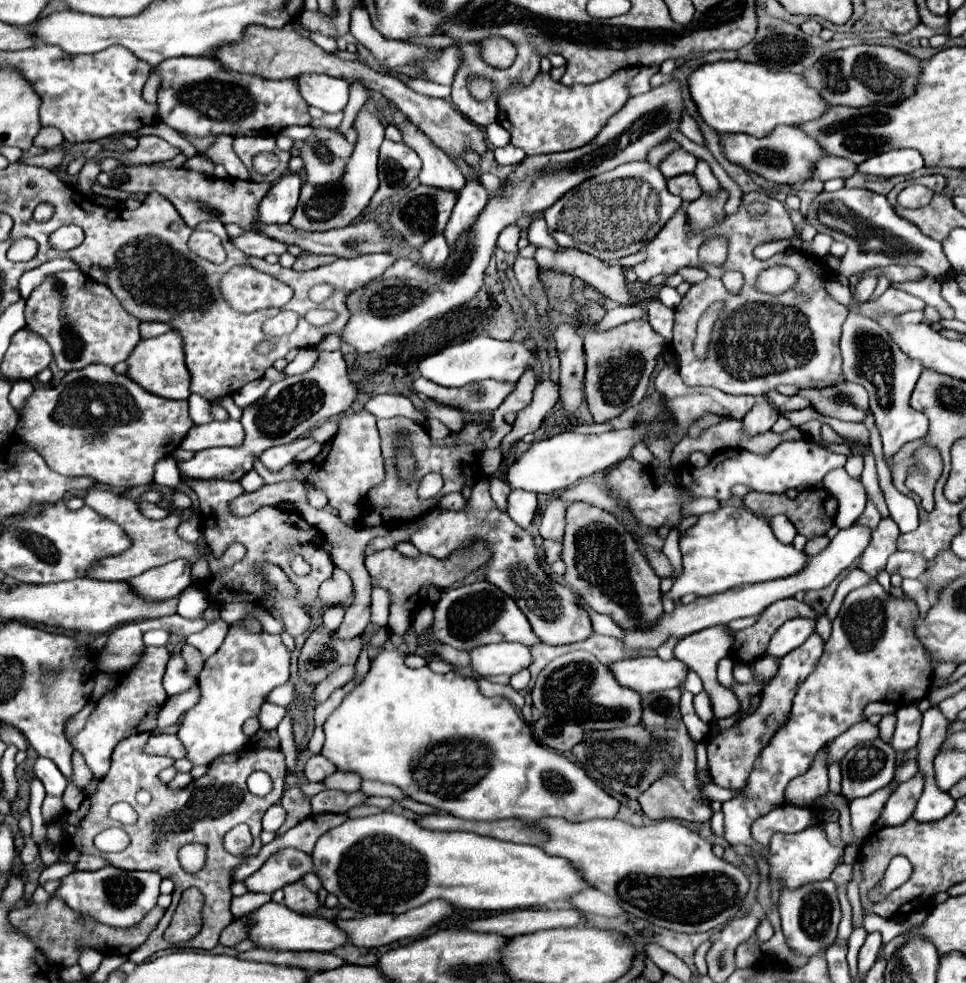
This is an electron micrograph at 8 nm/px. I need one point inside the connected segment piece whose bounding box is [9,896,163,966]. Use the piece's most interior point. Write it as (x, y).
(57, 928)

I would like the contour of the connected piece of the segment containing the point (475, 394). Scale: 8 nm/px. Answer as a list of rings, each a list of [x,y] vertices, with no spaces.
[[[417,378],[411,386],[411,390],[421,398],[457,408],[461,412],[481,412],[487,408],[495,410],[513,388],[515,384],[497,384],[495,380],[483,380],[463,388],[443,388],[439,384],[431,384],[431,380],[425,378]]]

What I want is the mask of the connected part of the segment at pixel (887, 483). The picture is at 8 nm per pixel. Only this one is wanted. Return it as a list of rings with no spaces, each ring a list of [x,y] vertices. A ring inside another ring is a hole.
[[[869,416],[865,420],[865,426],[869,428],[871,432],[871,450],[875,454],[875,460],[877,460],[877,474],[879,474],[879,484],[881,484],[881,490],[885,494],[885,502],[887,502],[887,508],[891,512],[891,518],[897,522],[899,530],[901,532],[913,532],[919,524],[919,518],[917,518],[917,506],[915,502],[909,498],[909,496],[903,496],[893,484],[891,484],[891,472],[887,468],[887,464],[883,464],[883,456],[879,456],[881,452],[881,444],[879,444],[879,434],[875,432],[875,422],[873,422],[873,416]]]

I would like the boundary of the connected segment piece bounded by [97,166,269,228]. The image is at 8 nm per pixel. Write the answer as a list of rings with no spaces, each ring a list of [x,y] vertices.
[[[117,166],[111,172],[99,174],[99,184],[101,186],[111,186],[117,190],[125,190],[131,194],[149,194],[149,192],[159,192],[163,194],[181,214],[181,218],[189,226],[197,226],[199,222],[205,220],[219,220],[223,224],[235,222],[241,228],[249,228],[251,222],[255,220],[257,204],[259,200],[267,194],[269,184],[255,184],[249,180],[207,180],[205,176],[199,176],[197,172],[183,170],[183,168],[153,168],[153,166]]]

